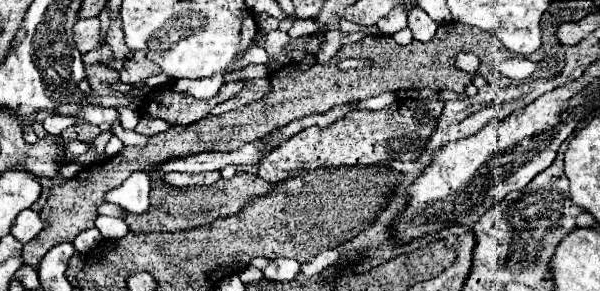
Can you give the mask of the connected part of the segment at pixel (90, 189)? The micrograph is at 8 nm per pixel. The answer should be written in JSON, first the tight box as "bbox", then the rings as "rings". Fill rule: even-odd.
{"bbox":[21,23,519,267],"rings":[[[449,23],[449,25],[441,25],[437,29],[435,37],[427,43],[413,41],[407,47],[401,47],[393,41],[393,37],[363,37],[353,45],[345,45],[329,63],[325,63],[325,65],[315,63],[309,71],[301,71],[297,63],[285,65],[283,69],[279,69],[277,73],[273,73],[269,77],[271,91],[263,99],[259,99],[251,105],[245,105],[237,111],[229,111],[223,115],[207,115],[201,121],[195,121],[193,125],[171,125],[165,133],[149,137],[147,147],[143,147],[143,149],[141,147],[125,147],[117,157],[111,157],[109,161],[99,163],[99,165],[91,165],[91,167],[83,169],[77,177],[51,187],[45,207],[39,211],[39,215],[43,219],[47,219],[49,223],[33,241],[25,243],[23,255],[21,255],[23,263],[37,267],[41,257],[45,257],[45,253],[53,245],[63,243],[63,241],[73,241],[81,231],[93,227],[93,223],[99,215],[97,207],[101,203],[105,203],[105,193],[119,187],[135,171],[147,173],[151,183],[157,183],[157,181],[163,181],[163,175],[165,175],[163,171],[159,171],[159,165],[163,165],[163,161],[187,157],[193,153],[205,153],[205,151],[233,151],[245,143],[265,137],[267,133],[271,133],[295,119],[307,117],[311,113],[325,113],[325,111],[333,109],[335,105],[375,97],[385,91],[429,87],[433,91],[449,89],[455,93],[463,93],[463,87],[471,85],[475,75],[481,75],[489,83],[503,85],[503,87],[519,85],[519,81],[507,79],[499,73],[499,65],[505,59],[509,59],[509,51],[507,49],[501,51],[497,37],[493,37],[481,29],[473,29],[471,25]],[[459,53],[477,55],[481,59],[479,71],[467,73],[467,71],[457,69],[455,59]],[[347,57],[373,59],[375,67],[365,69],[365,71],[339,71],[337,61],[347,59]]]}

